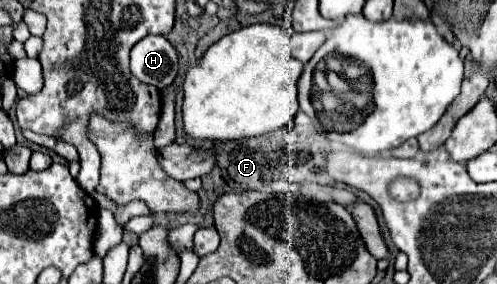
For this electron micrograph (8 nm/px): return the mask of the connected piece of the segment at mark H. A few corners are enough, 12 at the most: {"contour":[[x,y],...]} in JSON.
{"contour":[[163,35],[131,49],[137,79],[165,89],[179,57]]}

